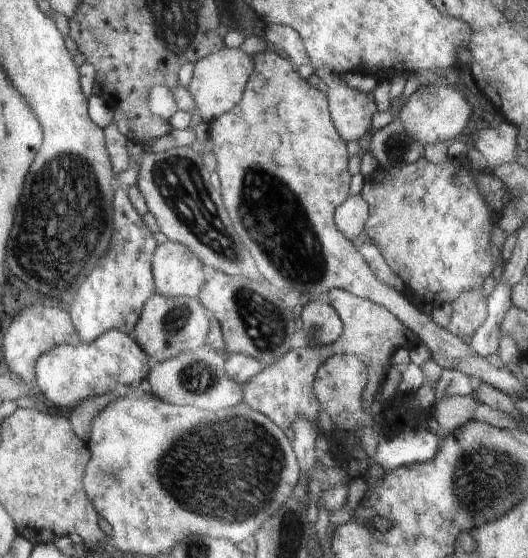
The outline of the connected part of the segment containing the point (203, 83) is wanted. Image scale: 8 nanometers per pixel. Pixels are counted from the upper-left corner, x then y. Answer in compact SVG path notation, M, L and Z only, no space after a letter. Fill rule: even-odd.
M223 47L196 62L193 76L187 86L195 102L196 119L209 124L224 112L232 110L232 107L240 102L253 70L253 57L247 55L241 49Z

